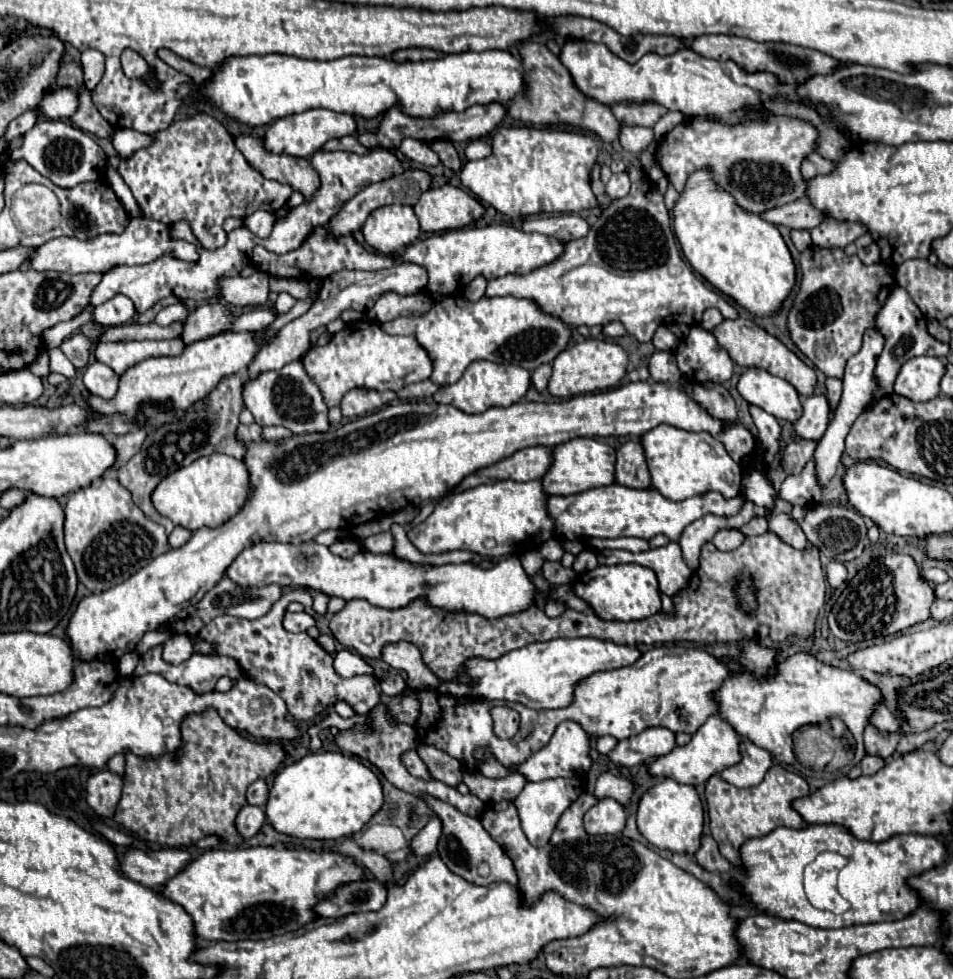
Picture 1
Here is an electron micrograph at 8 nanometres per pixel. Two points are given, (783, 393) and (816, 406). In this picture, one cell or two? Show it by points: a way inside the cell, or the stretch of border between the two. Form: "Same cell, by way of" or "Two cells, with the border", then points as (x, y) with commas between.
Two cells, with the border (794, 424), (799, 420), (799, 417), (801, 417), (803, 412), (802, 398)

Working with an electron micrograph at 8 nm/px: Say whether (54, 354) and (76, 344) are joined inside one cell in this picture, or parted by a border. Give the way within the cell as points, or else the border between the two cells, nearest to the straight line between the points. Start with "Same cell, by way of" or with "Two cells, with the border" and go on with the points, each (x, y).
Two cells, with the border (60, 347), (60, 350), (63, 351), (65, 357), (67, 357), (67, 359), (69, 359), (69, 361), (73, 363), (76, 371)

